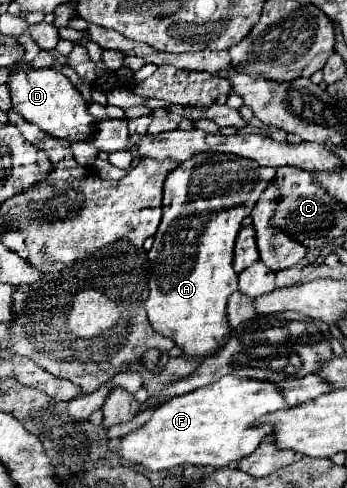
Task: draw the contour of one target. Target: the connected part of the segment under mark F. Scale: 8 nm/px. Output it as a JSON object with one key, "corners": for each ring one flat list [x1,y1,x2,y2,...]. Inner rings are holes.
{"corners":[[224,376,216,384,174,396,160,404,152,418,140,428,120,438,118,452,124,460,140,464,150,472,170,470,174,466,228,466,256,450,266,434,272,432,270,424,254,426,254,422,268,414,288,408,272,382]]}

